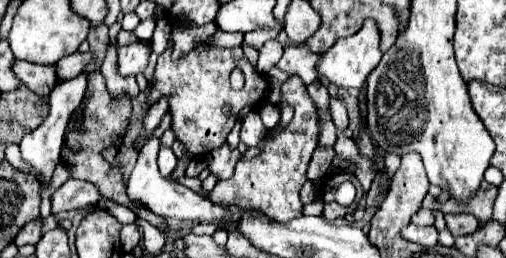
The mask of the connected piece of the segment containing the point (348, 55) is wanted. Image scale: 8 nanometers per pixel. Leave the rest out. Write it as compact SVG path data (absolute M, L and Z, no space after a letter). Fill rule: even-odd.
M365 20L363 28L347 38L339 38L327 52L319 56L317 76L331 80L343 88L361 88L369 76L369 72L379 64L381 50L379 50L379 28L373 20Z

